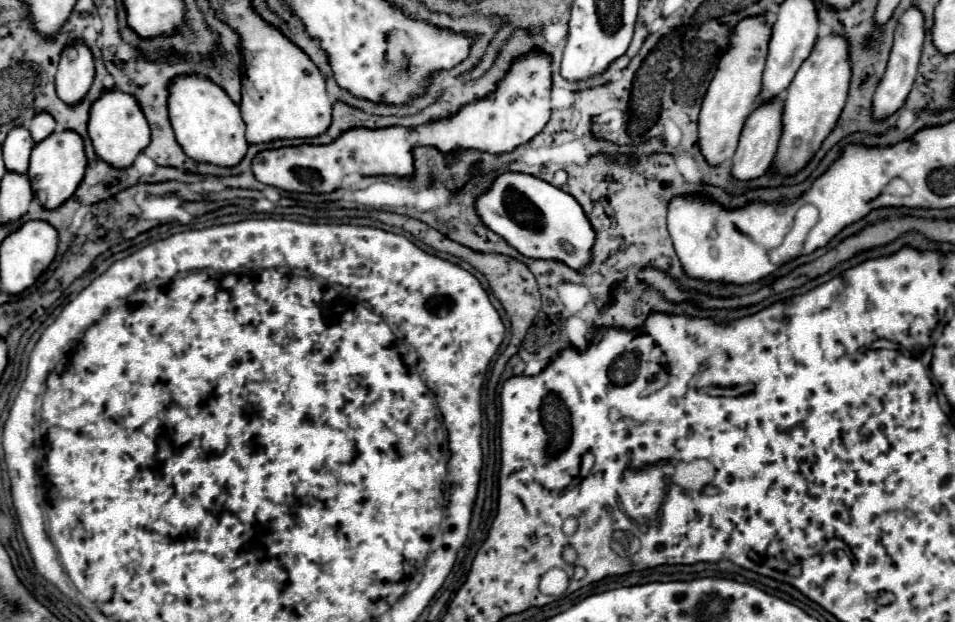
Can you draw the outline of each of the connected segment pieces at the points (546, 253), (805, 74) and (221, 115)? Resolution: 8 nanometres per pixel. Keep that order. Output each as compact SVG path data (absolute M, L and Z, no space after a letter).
M523 172L499 174L489 190L475 198L475 212L495 234L505 238L527 258L553 258L581 268L591 258L595 232L579 202L549 182Z
M827 34L817 40L809 58L797 70L793 82L785 92L783 108L783 136L779 142L773 168L779 174L791 174L803 168L817 152L821 142L833 130L849 92L851 64L847 64L847 38L841 34Z
M179 74L167 88L171 88L169 120L185 154L195 162L235 166L247 152L247 140L239 106L229 98L229 94L211 78L197 74Z

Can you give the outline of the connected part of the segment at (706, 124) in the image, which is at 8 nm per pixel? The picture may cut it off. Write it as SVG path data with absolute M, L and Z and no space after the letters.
M745 16L731 28L727 52L719 58L717 72L707 88L699 114L699 144L709 164L723 164L733 158L747 116L753 112L761 94L763 68L767 62L771 40L771 24L763 16Z

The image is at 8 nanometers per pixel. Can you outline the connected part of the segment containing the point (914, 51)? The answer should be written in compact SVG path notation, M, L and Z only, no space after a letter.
M907 8L907 12L903 12L903 16L897 22L895 28L895 40L893 40L893 48L891 48L891 56L889 56L889 64L887 64L887 72L875 92L875 100L873 100L873 114L877 118L883 118L887 114L893 114L895 110L899 110L913 86L915 74L917 74L917 66L919 66L919 58L921 58L921 50L923 50L923 42L925 42L925 16L923 12L919 12L919 8Z

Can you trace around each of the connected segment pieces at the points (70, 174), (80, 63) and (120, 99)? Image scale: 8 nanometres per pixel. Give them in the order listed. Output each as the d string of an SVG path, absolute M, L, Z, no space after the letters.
M53 132L51 136L47 136L47 140L41 140L39 144L35 144L33 152L31 152L27 176L31 180L35 198L41 202L41 206L49 208L49 210L61 206L83 180L85 166L87 166L85 148L83 148L83 140L77 132Z
M79 40L79 44L71 44L71 48L63 48L55 78L59 98L67 104L77 104L87 94L93 74L93 56L83 40Z
M117 88L105 90L93 104L89 112L89 136L93 140L93 148L101 160L115 168L129 166L137 154L149 144L149 124L139 108L135 96L127 92L119 92Z

